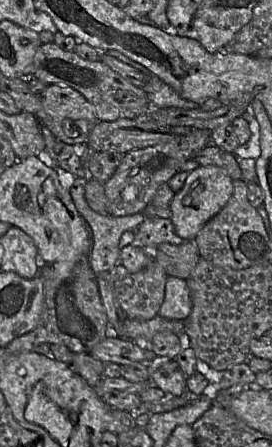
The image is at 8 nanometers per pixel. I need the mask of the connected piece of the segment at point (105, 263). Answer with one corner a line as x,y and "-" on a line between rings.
76,178
69,188
77,212
82,216
92,233
92,247
88,255
94,274
109,272
119,260
118,247
121,235
137,228
145,219
142,212
114,217
93,211
85,199
85,184
88,178

